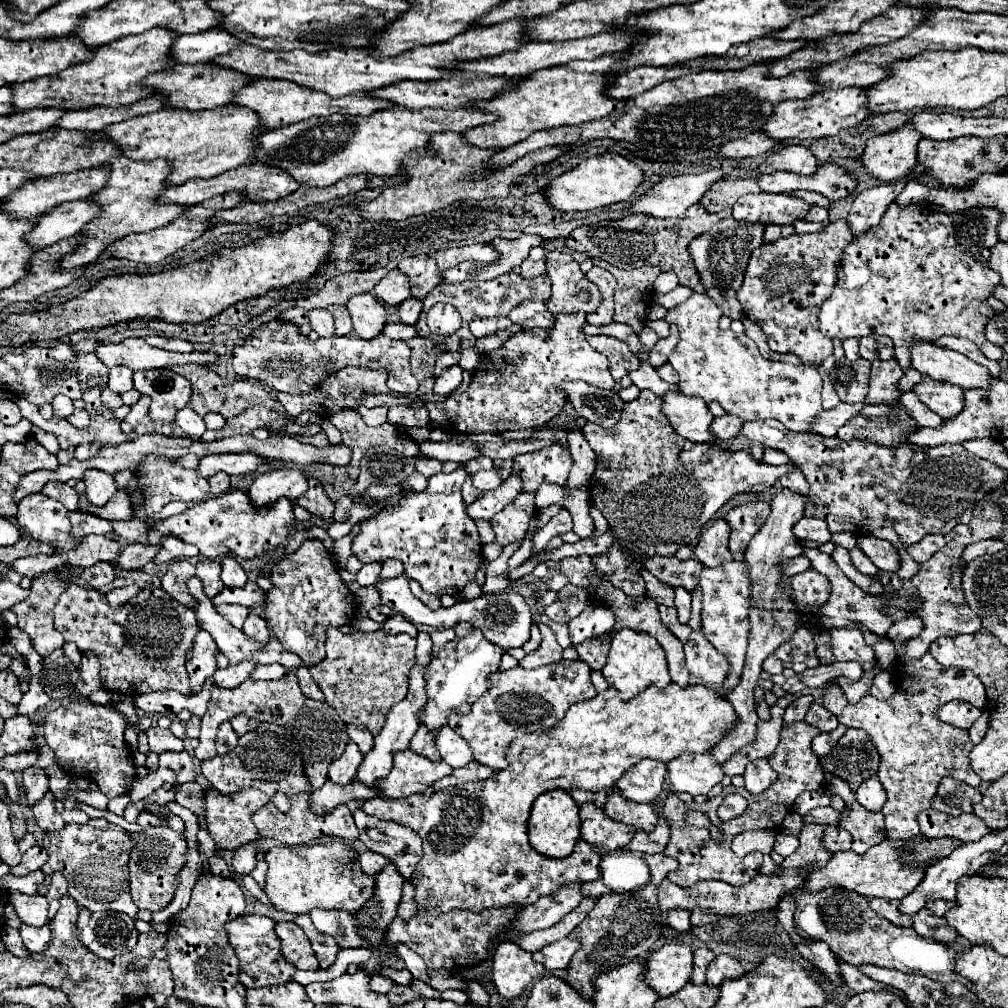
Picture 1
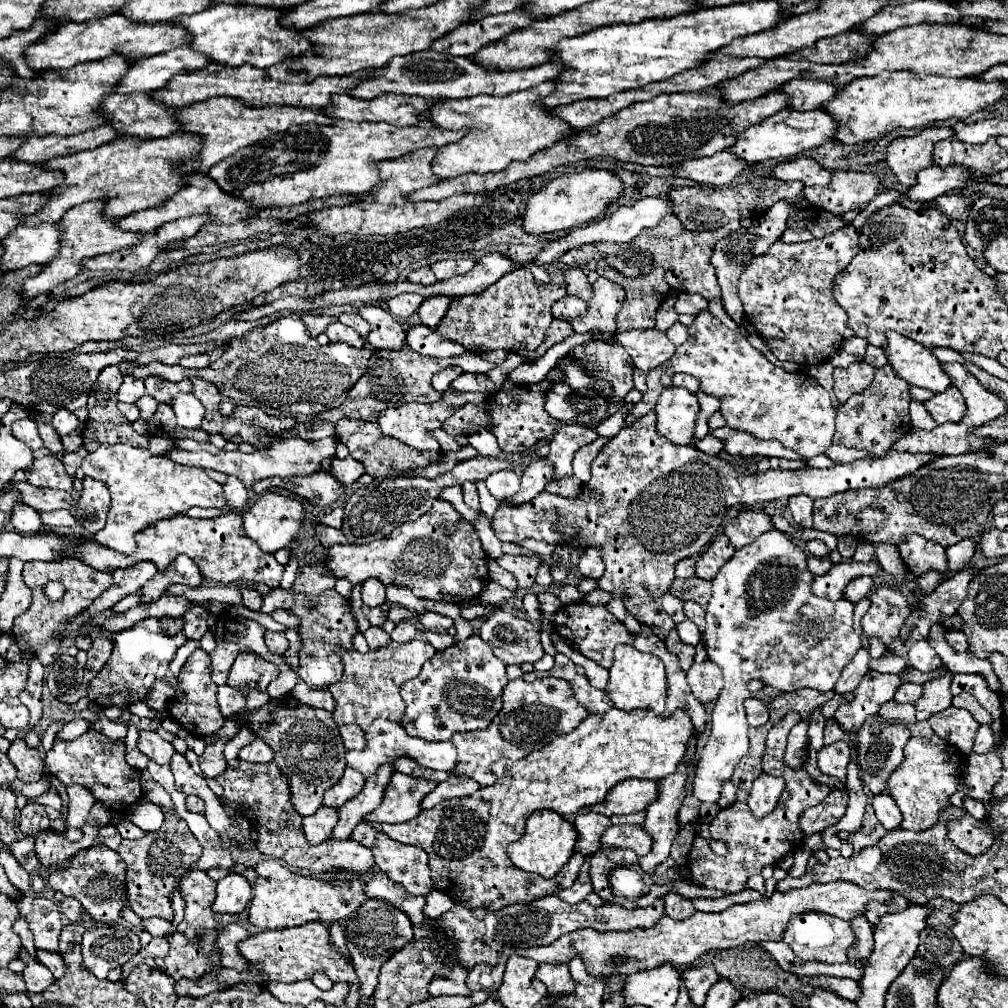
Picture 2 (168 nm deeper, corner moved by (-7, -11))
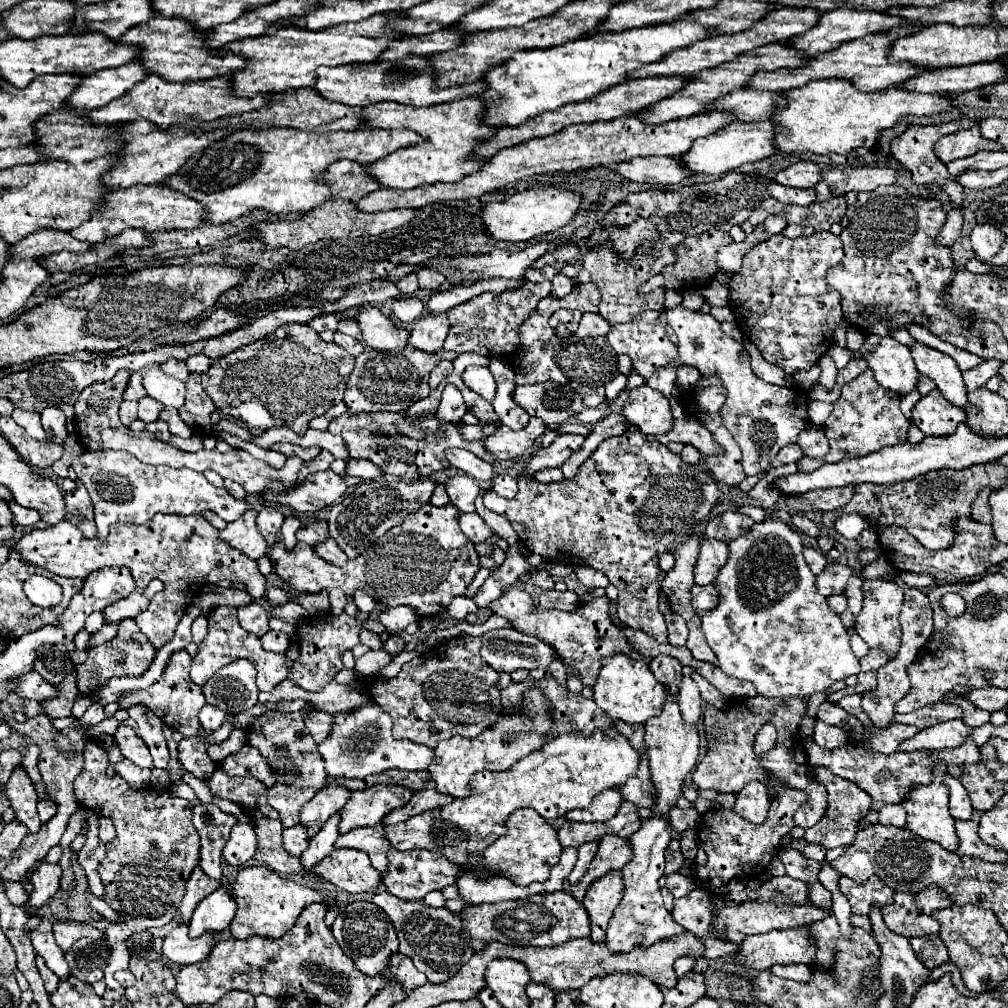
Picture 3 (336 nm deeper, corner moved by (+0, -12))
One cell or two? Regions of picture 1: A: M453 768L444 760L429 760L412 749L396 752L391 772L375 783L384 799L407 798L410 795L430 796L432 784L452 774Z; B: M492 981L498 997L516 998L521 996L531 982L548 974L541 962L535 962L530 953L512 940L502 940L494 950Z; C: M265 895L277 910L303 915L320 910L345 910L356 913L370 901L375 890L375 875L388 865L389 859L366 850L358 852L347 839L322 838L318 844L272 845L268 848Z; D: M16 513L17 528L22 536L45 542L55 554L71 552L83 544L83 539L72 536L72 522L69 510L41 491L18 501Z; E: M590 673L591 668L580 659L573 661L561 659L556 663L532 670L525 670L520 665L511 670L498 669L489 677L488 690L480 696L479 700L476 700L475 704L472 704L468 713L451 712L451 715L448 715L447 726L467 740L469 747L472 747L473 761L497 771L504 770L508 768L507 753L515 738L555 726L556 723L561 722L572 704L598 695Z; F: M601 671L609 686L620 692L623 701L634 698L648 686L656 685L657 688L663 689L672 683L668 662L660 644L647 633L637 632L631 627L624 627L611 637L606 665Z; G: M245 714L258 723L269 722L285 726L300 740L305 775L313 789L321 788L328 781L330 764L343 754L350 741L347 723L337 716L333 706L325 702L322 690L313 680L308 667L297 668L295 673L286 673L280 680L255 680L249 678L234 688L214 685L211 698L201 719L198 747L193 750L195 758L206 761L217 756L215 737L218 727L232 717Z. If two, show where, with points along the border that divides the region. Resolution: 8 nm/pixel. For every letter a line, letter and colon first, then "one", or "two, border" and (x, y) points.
A: one
B: one
C: two, border (359, 854), (359, 866), (369, 875), (374, 876)
D: one
E: one
F: one
G: two, border (295, 673), (299, 688), (303, 693), (313, 699), (324, 701)

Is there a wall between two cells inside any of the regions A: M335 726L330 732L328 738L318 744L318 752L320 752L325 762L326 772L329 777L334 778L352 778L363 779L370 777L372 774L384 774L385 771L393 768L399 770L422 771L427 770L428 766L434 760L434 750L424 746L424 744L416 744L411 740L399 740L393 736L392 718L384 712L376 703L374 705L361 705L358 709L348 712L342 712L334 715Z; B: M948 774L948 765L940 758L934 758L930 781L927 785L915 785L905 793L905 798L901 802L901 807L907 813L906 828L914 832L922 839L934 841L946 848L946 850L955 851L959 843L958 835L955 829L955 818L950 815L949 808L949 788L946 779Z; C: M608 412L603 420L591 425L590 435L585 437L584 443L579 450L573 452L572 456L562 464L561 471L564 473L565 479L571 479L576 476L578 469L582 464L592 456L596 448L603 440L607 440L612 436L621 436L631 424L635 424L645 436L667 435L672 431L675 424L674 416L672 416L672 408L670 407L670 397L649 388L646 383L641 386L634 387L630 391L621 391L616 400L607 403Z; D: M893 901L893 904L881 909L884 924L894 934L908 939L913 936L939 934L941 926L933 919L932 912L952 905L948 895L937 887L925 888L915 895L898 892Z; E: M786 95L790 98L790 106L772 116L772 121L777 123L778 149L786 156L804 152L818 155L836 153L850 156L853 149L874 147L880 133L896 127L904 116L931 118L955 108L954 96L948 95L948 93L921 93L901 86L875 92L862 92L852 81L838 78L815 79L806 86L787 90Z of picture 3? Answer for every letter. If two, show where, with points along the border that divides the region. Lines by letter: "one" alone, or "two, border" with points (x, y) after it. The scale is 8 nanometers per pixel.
A: one
B: one
C: two, border (608, 410), (618, 410), (631, 423)
D: one
E: one

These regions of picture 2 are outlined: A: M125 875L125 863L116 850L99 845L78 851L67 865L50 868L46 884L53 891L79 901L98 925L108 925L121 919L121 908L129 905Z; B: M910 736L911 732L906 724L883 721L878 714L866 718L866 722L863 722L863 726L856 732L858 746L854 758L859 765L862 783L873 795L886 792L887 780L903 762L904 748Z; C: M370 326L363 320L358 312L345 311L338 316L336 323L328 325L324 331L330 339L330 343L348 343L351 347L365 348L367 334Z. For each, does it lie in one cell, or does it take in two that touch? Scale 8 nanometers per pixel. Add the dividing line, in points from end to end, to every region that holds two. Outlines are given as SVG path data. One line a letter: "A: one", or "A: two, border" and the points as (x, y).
A: one
B: one
C: two, border (337, 320), (353, 328), (365, 339)

